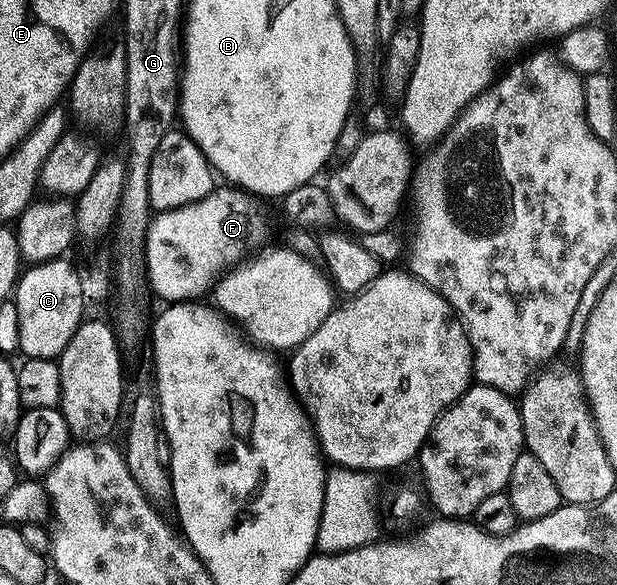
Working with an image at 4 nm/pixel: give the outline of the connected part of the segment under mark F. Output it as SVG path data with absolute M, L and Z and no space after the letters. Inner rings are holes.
M218 186L194 203L155 213L146 235L146 275L151 293L167 303L203 299L222 276L263 247L266 216L257 203L261 204L241 188Z

